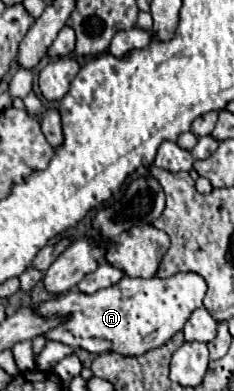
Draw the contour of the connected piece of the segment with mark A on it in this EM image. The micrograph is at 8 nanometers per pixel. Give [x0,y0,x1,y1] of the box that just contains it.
[37,273,207,355]

